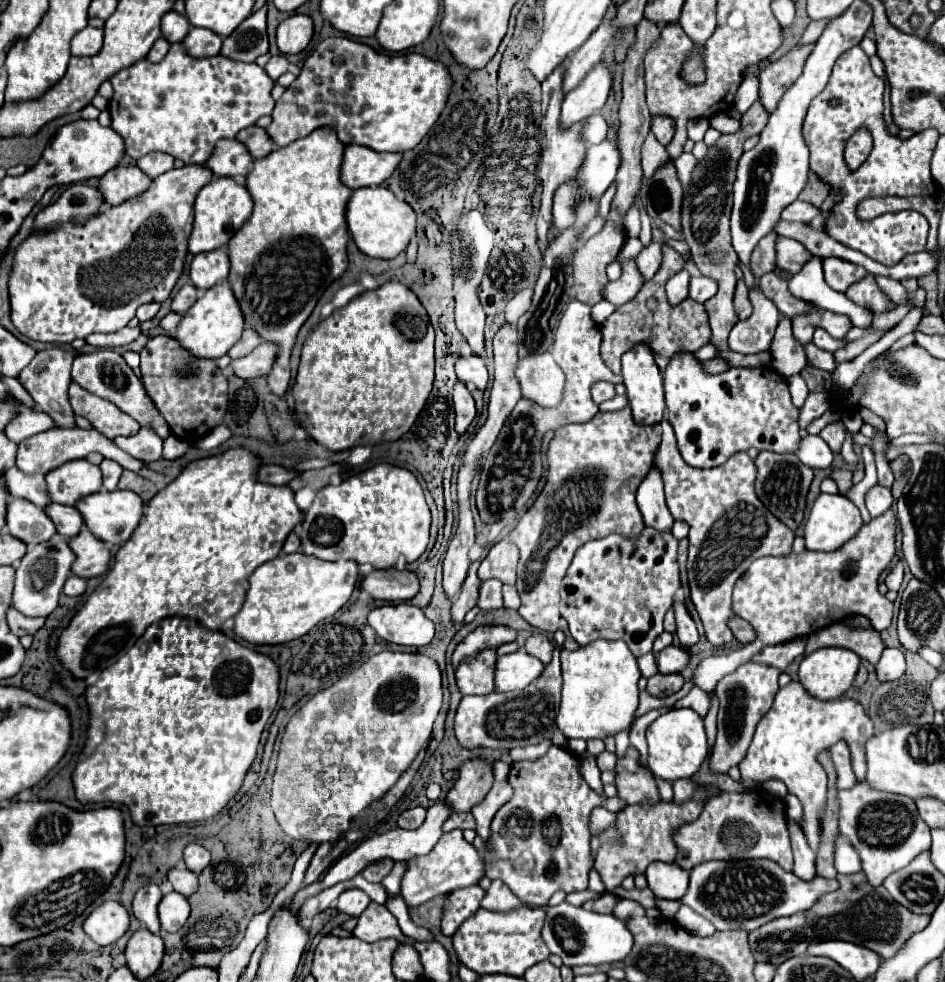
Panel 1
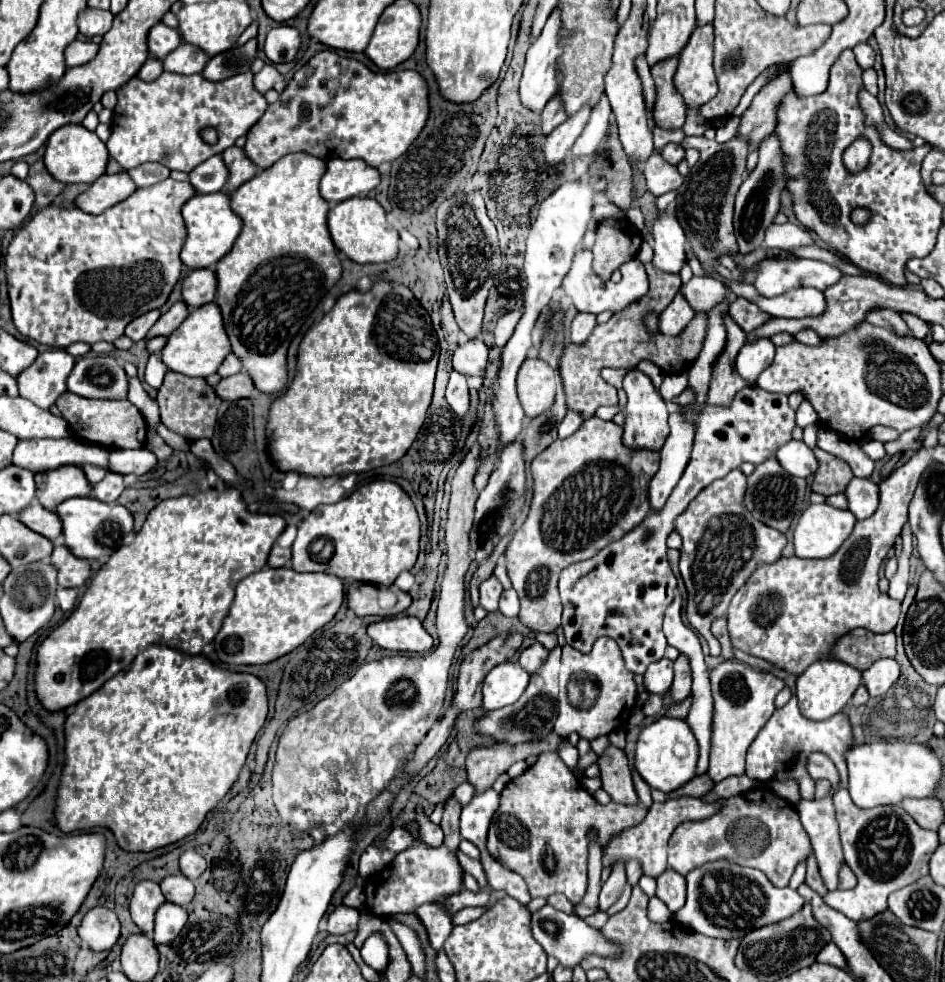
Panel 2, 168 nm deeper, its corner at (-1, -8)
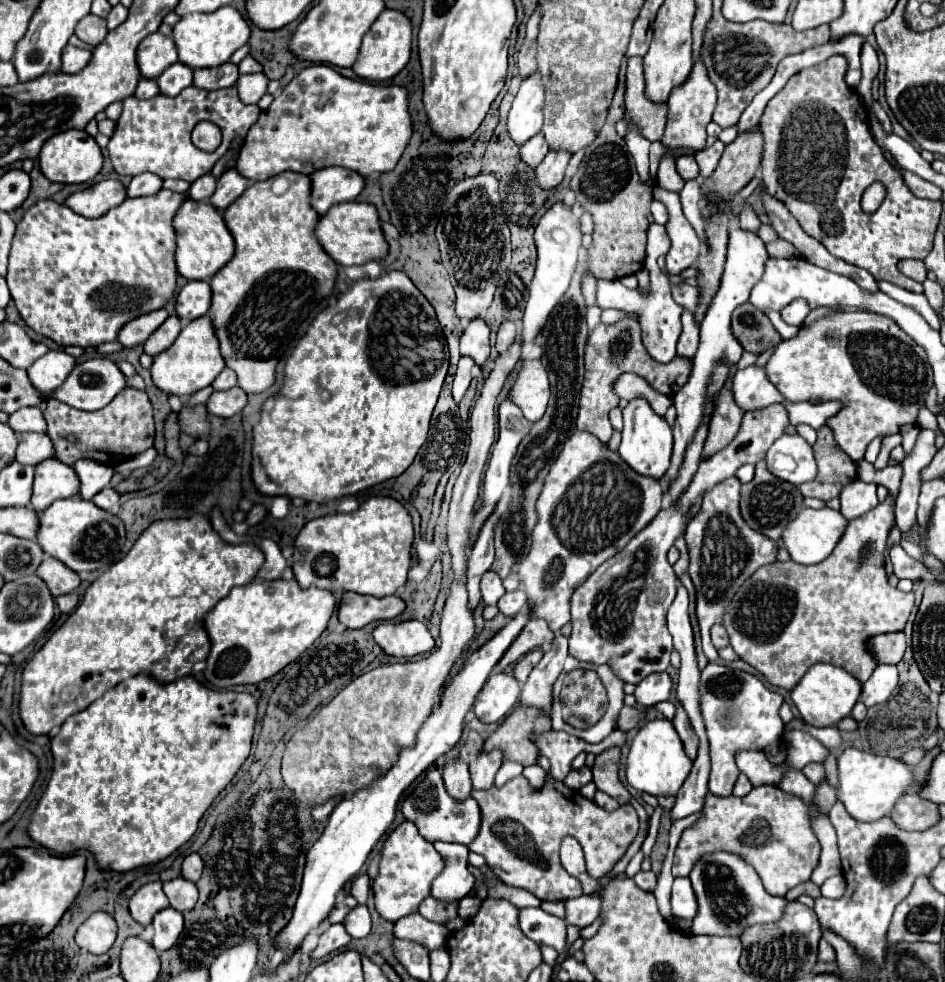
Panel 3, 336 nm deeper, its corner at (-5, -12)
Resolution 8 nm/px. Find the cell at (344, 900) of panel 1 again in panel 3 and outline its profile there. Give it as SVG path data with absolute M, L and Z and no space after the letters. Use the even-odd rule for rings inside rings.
M331 924L319 938L317 948L313 950L313 958L323 958L329 956L333 952L337 952L339 948L347 946L351 942L351 936L345 930L345 924Z

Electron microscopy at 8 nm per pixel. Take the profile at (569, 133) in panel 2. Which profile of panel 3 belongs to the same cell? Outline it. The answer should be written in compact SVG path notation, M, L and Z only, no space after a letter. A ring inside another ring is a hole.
M549 150L547 156L543 158L543 162L535 168L537 182L541 184L541 188L559 186L569 160L571 160L571 152L567 152L567 150Z

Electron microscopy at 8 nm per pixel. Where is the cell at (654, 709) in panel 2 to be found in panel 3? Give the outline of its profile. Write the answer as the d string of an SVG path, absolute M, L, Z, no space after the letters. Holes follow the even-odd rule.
M623 706L623 710L621 710L621 720L617 720L617 728L621 728L621 730L627 732L627 730L635 728L643 718L645 718L645 712L643 712L643 710L631 708L631 706Z

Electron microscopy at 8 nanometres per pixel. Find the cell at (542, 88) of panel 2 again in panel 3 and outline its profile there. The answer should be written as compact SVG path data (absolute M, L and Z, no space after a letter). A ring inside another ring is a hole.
M539 70L527 76L519 88L519 94L513 100L507 128L509 136L523 144L535 136L543 126L543 106L545 106L545 86Z

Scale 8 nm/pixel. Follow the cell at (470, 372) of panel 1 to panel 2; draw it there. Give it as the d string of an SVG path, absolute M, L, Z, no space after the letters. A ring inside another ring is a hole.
M481 338L459 344L453 352L453 368L465 376L483 376L487 366L487 346Z

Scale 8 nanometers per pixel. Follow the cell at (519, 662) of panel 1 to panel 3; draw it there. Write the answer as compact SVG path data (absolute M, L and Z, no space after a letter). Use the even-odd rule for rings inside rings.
M491 674L479 692L479 702L475 700L473 704L473 712L481 722L497 722L519 704L519 696L521 684L513 678L513 674Z

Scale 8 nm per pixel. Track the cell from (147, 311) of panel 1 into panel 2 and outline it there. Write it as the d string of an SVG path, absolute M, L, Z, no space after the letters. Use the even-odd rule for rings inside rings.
M151 310L151 312L147 312L147 314L143 314L143 316L135 318L135 320L133 320L133 322L129 322L129 326L125 328L125 336L129 336L133 342L143 340L143 338L147 336L149 328L157 322L157 318L159 318L159 316L161 316L161 312L159 312L159 310Z

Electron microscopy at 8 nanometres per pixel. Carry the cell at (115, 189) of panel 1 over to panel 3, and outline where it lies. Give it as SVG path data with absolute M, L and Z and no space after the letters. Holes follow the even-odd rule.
M101 180L81 192L71 194L65 204L85 218L99 218L111 208L119 206L125 198L127 188L121 180Z

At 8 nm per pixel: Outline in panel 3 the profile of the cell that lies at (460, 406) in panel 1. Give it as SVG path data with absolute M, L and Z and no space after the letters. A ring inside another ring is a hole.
M461 358L459 364L457 364L457 374L455 374L455 380L453 380L453 398L455 402L459 404L471 384L471 368L473 368L473 360L471 358Z

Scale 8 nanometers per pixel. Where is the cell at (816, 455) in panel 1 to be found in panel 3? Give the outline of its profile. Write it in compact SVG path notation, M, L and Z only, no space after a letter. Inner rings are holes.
M781 436L767 452L769 472L791 484L805 484L815 480L817 464L811 446L801 436Z

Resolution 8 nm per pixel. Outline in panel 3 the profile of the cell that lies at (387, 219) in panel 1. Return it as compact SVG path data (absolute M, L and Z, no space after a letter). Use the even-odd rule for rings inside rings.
M343 202L333 206L325 216L321 216L315 234L325 252L329 252L341 266L363 266L371 260L383 260L389 254L389 244L381 228L377 208L367 202Z

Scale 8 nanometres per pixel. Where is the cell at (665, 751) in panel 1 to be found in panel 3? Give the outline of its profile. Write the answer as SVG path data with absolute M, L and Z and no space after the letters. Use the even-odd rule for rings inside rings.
M649 720L633 738L629 758L627 758L627 782L653 796L675 796L691 772L693 760L687 756L679 734L673 728L671 720Z

